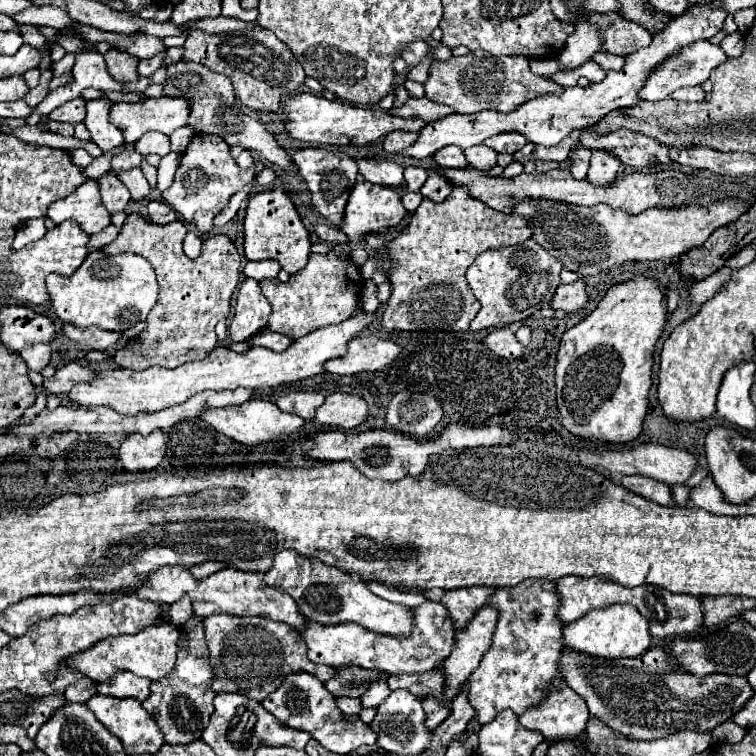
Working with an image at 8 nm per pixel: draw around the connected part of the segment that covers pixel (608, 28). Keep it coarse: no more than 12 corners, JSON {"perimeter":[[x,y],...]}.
{"perimeter":[[593,15],[577,23],[559,53],[561,71],[593,53],[629,55],[651,33],[621,15]]}

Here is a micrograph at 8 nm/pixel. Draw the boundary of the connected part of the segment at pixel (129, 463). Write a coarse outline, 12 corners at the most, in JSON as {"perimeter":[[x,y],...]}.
{"perimeter":[[131,433],[119,449],[127,471],[155,469],[167,437]]}

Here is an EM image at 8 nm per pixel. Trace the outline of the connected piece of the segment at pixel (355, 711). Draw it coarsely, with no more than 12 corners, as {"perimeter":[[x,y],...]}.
{"perimeter":[[337,697],[339,711],[359,715],[363,709],[359,699]]}

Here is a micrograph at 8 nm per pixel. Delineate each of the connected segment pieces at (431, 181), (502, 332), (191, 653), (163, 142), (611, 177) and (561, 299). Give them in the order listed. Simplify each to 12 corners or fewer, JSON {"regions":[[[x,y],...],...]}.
{"regions":[[[439,171],[427,177],[419,189],[423,197],[441,203],[453,185]],[[511,327],[485,337],[485,345],[505,359],[517,359],[525,347]],[[193,615],[179,627],[171,675],[151,681],[143,709],[169,745],[201,739],[215,675]],[[145,133],[135,151],[167,155],[169,137],[163,133]],[[593,149],[587,179],[595,185],[615,181],[621,161]],[[583,279],[561,285],[553,309],[575,313],[587,303]]]}

